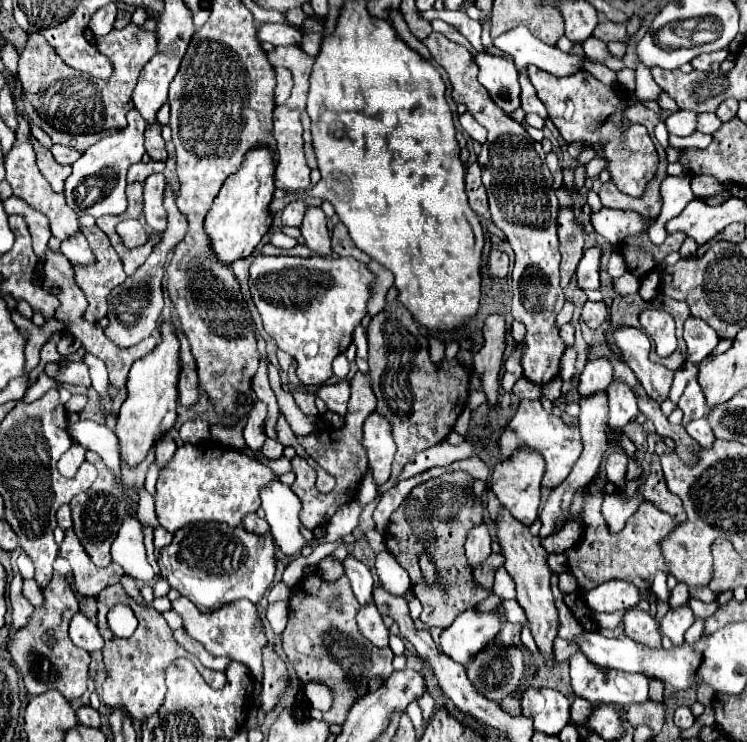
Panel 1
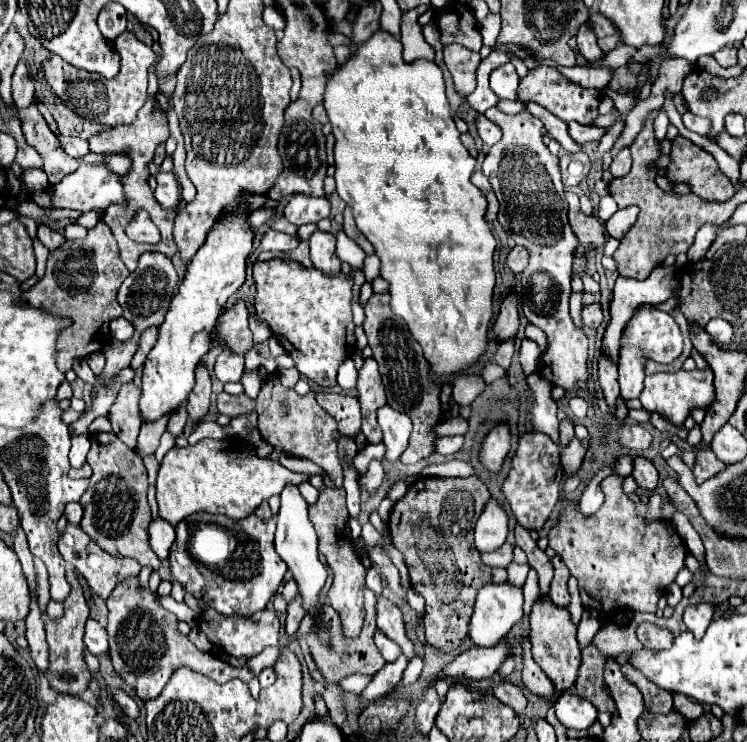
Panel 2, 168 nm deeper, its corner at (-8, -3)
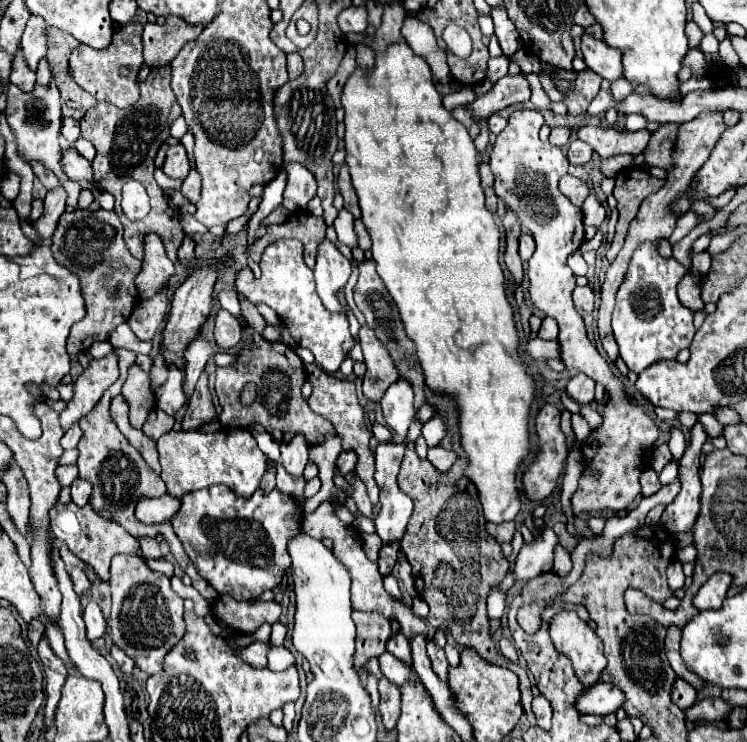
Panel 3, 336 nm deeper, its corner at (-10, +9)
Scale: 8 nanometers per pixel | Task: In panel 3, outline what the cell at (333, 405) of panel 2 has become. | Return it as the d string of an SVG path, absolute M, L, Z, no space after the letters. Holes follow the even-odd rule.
M307 364L305 370L307 370L307 376L309 376L311 384L313 384L313 394L309 396L311 408L315 408L317 414L321 414L323 418L327 418L335 426L337 436L343 438L343 450L355 450L357 452L359 462L355 466L355 472L359 472L359 478L365 482L371 502L377 504L377 500L379 500L379 488L377 488L377 484L373 480L373 474L375 474L375 458L373 458L373 452L369 450L369 438L371 438L371 434L365 428L365 412L363 412L363 408L361 408L361 404L357 400L355 384L351 380L337 378L335 374L323 372L315 364Z

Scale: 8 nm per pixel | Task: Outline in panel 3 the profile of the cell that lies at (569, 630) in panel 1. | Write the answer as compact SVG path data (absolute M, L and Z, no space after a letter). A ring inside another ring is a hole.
M557 544L555 546L555 564L553 564L553 572L561 578L565 578L571 570L571 554L561 546Z

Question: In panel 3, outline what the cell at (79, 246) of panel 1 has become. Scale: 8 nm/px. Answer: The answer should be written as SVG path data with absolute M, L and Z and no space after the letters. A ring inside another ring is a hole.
M51 82L49 88L43 86L35 86L35 92L25 94L19 92L19 88L15 88L13 84L9 86L9 98L7 98L7 120L11 124L11 128L17 134L17 148L19 154L29 162L29 160L41 160L47 168L51 168L57 178L63 182L63 186L67 188L67 206L75 208L77 206L77 198L79 198L79 190L81 186L75 184L73 180L69 180L67 176L63 176L61 164L59 164L59 154L61 154L61 146L59 146L59 126L61 126L61 104L59 104L59 92L55 88L55 84Z

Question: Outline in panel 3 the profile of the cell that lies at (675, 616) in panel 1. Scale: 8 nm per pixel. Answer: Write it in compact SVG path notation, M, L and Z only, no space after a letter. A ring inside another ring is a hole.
M727 572L713 574L693 596L693 606L697 610L717 610L725 600L729 586L731 586L731 576Z

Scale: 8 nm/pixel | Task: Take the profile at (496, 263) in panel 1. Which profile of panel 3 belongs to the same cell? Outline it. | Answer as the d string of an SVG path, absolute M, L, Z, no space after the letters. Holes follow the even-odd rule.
M523 232L523 234L521 234L521 238L519 238L519 256L521 256L521 260L523 260L523 262L527 262L527 260L531 258L533 250L535 250L533 236L531 236L531 234L527 234L527 232Z

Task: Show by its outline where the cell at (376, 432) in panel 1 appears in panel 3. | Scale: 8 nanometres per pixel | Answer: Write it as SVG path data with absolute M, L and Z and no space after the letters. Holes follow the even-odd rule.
M397 380L395 384L391 384L381 398L381 410L389 430L399 436L407 436L409 424L415 416L411 384L407 384L407 380Z

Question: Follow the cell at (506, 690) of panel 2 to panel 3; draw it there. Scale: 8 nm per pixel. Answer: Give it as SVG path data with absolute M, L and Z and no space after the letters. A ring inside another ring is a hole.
M413 450L405 452L397 484L399 490L413 500L413 514L401 540L401 548L413 566L417 594L429 604L427 622L433 628L447 626L449 636L459 646L473 648L489 664L513 670L519 678L521 706L529 716L531 726L537 726L531 710L533 694L527 672L503 658L489 636L489 620L485 612L487 592L505 578L509 560L503 556L501 544L485 530L477 488L465 476L467 464L467 458L457 458L447 472L439 472L429 460L421 460Z

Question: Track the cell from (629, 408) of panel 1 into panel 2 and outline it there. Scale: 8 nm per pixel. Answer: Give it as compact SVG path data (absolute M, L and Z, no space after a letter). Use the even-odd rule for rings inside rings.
M643 306L639 308L627 326L623 328L621 334L621 348L619 348L619 384L621 384L621 396L627 398L637 398L643 390L643 378L645 378L645 362L654 360L656 362L669 364L683 354L683 336L667 312L661 312L653 306Z

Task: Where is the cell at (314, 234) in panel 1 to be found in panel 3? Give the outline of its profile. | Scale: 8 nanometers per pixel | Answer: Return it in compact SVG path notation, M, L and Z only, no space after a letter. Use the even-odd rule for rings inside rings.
M323 238L317 248L315 282L319 298L329 312L345 312L345 308L335 298L335 292L347 284L349 276L351 262L337 250L337 246L329 238Z

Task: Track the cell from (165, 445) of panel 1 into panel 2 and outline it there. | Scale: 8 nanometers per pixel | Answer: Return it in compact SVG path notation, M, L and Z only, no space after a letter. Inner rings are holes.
M181 404L181 408L177 408L177 412L171 414L169 424L167 424L167 430L169 430L171 434L179 436L181 430L183 430L183 426L185 426L185 422L187 422L187 418L189 418L189 416L187 416L187 410L185 410L185 404Z

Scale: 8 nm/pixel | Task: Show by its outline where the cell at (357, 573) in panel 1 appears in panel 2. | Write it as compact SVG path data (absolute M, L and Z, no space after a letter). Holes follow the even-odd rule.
M379 598L379 602L377 602L377 626L385 636L389 636L391 640L395 640L401 646L401 652L407 656L407 660L411 660L415 656L413 642L405 634L403 614L387 598Z

